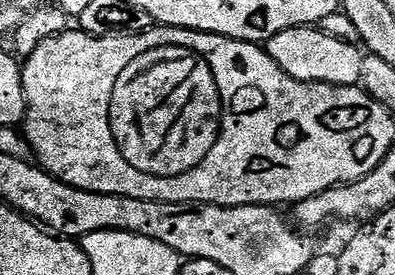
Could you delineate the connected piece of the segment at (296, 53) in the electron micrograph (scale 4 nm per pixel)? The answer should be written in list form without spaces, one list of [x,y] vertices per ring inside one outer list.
[[[318,27],[281,31],[273,35],[273,39],[266,41],[265,48],[267,54],[281,67],[281,71],[298,81],[326,85],[359,85],[364,50],[359,45],[350,45],[341,39],[333,39],[333,35],[325,35]]]

